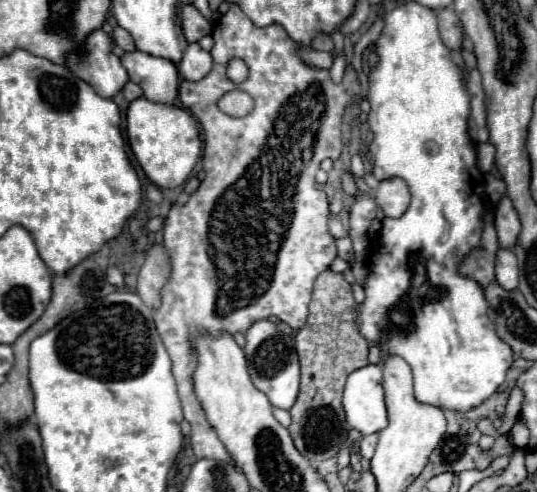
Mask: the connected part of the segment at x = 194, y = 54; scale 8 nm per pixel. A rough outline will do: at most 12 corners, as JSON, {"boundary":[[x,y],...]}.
{"boundary":[[197,43],[177,65],[181,79],[203,79],[213,67],[211,55]]}

